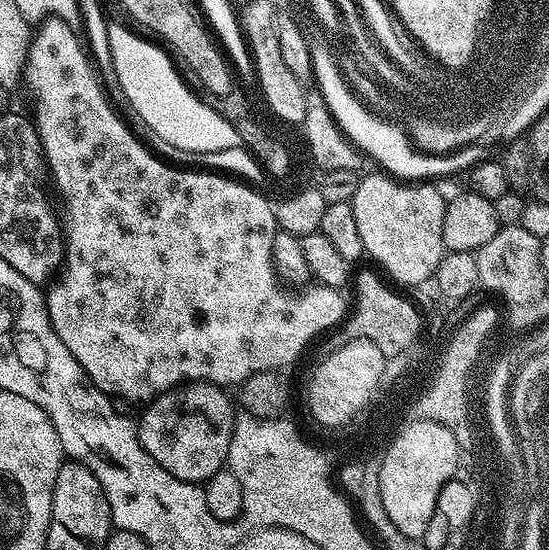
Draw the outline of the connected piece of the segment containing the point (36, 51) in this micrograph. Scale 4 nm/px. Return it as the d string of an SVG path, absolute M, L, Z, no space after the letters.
M51 18L36 27L31 38L29 56L25 59L23 82L29 85L29 90L37 101L37 114L35 113L37 135L41 137L45 149L45 160L51 171L55 190L57 186L58 192L65 197L65 210L69 213L69 222L67 218L67 225L63 230L65 240L63 269L56 281L48 287L50 290L47 290L49 319L59 340L67 344L67 352L71 352L71 356L79 360L87 377L102 392L122 402L148 404L160 394L166 394L168 390L191 382L207 381L222 388L230 388L229 386L233 385L236 387L259 372L280 371L285 368L281 366L291 365L304 352L305 345L316 334L331 329L333 325L336 327L346 317L347 302L345 306L340 290L317 284L314 285L314 290L301 294L298 298L281 290L282 285L273 268L273 241L279 233L279 227L271 202L269 206L268 200L263 195L256 194L253 191L256 189L252 185L236 177L226 176L221 172L202 172L200 169L185 170L189 168L178 168L154 154L148 145L125 125L124 118L109 101L100 77L91 65L90 55L82 39L65 22Z

